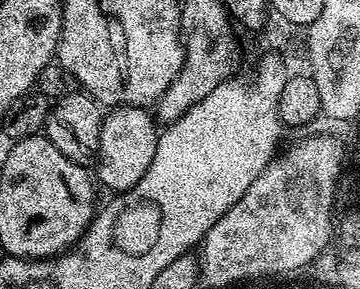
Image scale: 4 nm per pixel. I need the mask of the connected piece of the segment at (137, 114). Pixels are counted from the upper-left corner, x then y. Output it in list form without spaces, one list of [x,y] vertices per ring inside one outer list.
[[[118,106],[109,109],[105,113],[102,126],[102,144],[98,159],[99,185],[104,185],[106,189],[112,190],[111,192],[123,192],[134,188],[146,176],[146,170],[154,160],[154,152],[159,143],[158,123],[145,107]]]

